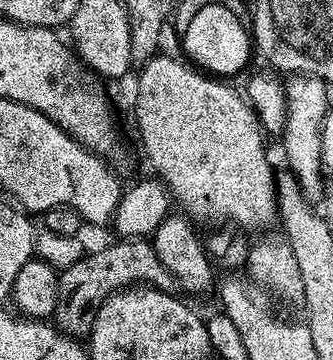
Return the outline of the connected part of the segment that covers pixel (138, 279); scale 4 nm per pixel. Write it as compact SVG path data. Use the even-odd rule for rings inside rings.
M120 238L100 251L84 254L73 265L59 271L59 302L53 316L54 326L65 335L72 337L90 336L97 309L114 291L122 291L124 287L142 285L158 291L176 290L177 284L173 273L161 265L161 257L157 257L155 246L146 238Z

